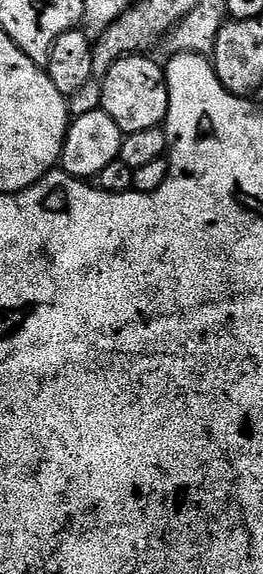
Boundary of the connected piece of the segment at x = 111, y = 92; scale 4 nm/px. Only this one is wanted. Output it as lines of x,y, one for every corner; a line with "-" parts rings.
127,53
121,59
115,59
106,74
101,76
102,105
100,110
108,113
112,121
122,130
123,136
141,133
144,129
162,127
166,122
170,94
166,84
163,64
154,59
145,59
142,55

